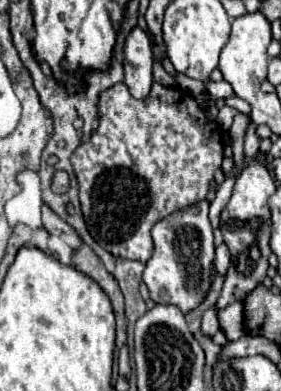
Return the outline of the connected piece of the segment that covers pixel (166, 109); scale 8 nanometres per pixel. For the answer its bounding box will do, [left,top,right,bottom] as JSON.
[72,82,224,262]

